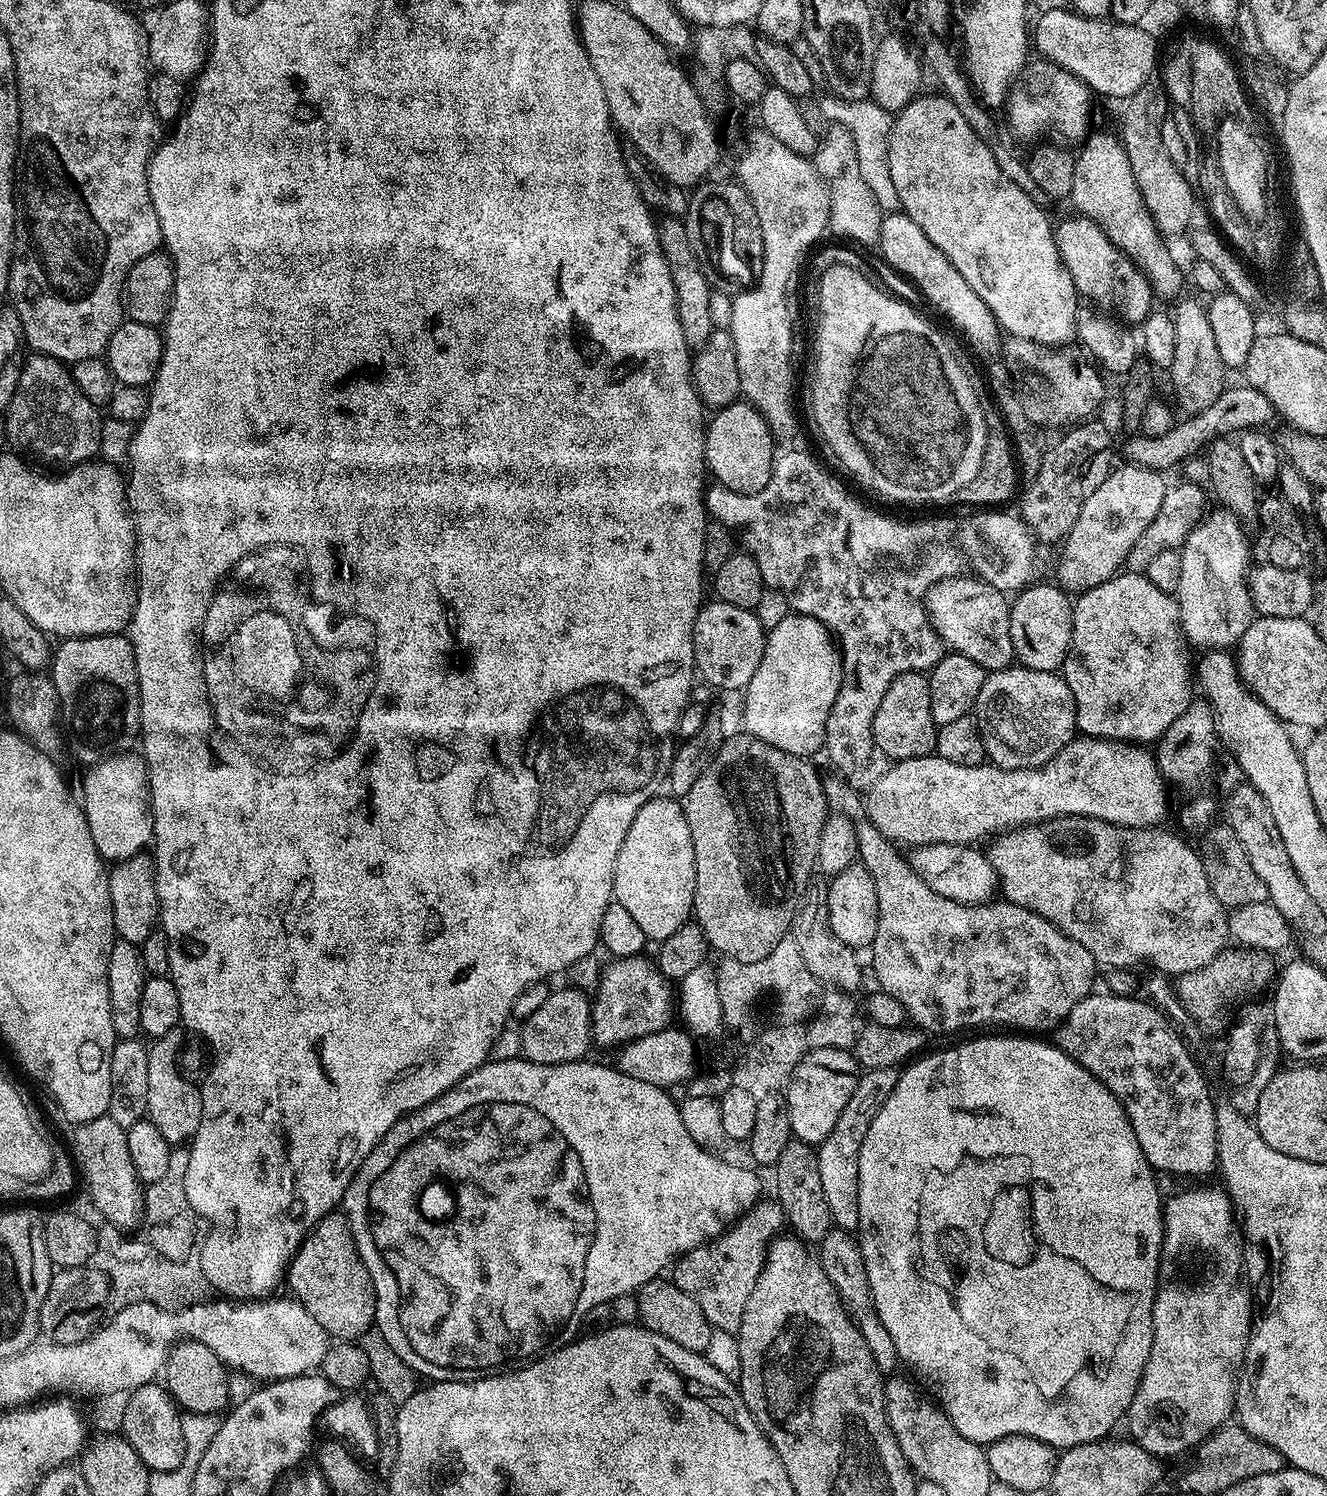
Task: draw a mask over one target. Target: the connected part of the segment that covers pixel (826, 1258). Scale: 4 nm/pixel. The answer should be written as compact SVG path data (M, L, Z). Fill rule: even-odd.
M834 1226L818 1245L818 1259L822 1270L826 1270L826 1278L830 1278L838 1298L843 1302L846 1314L854 1322L858 1334L862 1334L862 1339L865 1340L866 1347L870 1349L870 1354L876 1365L880 1367L881 1373L895 1373L896 1364L901 1363L900 1355L898 1349L894 1347L890 1334L886 1331L886 1326L882 1326L882 1318L878 1318L859 1239L853 1233Z

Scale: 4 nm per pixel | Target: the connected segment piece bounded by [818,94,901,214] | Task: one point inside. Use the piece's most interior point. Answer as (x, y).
(870, 125)

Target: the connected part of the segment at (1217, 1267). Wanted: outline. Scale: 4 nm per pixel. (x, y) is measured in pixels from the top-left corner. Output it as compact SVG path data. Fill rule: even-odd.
M1192 1188L1169 1200L1167 1197L1162 1204L1164 1237L1156 1275L1156 1297L1152 1299L1150 1358L1126 1417L1127 1435L1142 1450L1161 1458L1191 1453L1233 1419L1238 1377L1254 1327L1252 1296L1243 1278L1236 1276L1244 1264L1246 1240L1227 1192L1216 1188Z

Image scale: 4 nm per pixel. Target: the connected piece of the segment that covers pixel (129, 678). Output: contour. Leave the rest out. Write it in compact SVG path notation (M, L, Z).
M127 635L61 639L52 654L50 675L60 699L67 747L68 744L72 747L73 754L84 766L94 765L117 752L129 751L132 743L137 743L140 683L132 642Z

